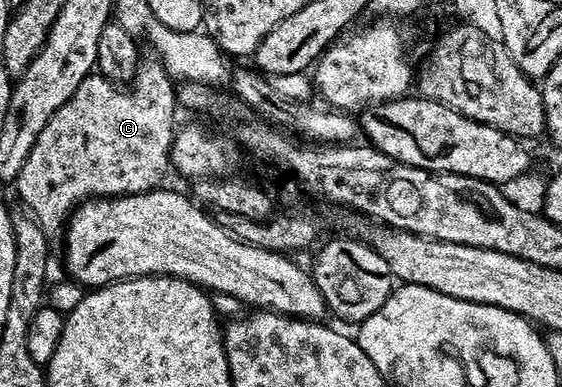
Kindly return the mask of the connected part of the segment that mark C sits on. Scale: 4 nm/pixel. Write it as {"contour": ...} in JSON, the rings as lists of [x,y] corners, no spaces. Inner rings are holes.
{"contour":[[[147,60],[141,66],[128,87],[114,84],[101,75],[84,79],[84,83],[80,83],[80,91],[76,91],[76,95],[72,95],[56,115],[52,115],[40,139],[36,139],[36,147],[32,147],[32,155],[28,155],[28,163],[24,163],[24,171],[20,171],[18,176],[16,190],[17,200],[38,217],[45,230],[61,230],[74,210],[88,201],[153,193],[165,182],[162,180],[166,172],[172,169],[176,136],[174,112],[179,112],[180,106],[175,82],[163,62],[153,60]]]}

